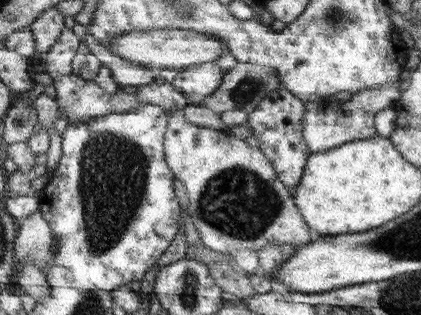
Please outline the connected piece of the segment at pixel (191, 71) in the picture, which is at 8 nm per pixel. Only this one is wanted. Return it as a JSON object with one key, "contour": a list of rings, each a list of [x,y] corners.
{"contour":[[[209,62],[179,71],[172,83],[187,95],[207,96],[216,93],[223,85],[225,74],[215,62]]]}

